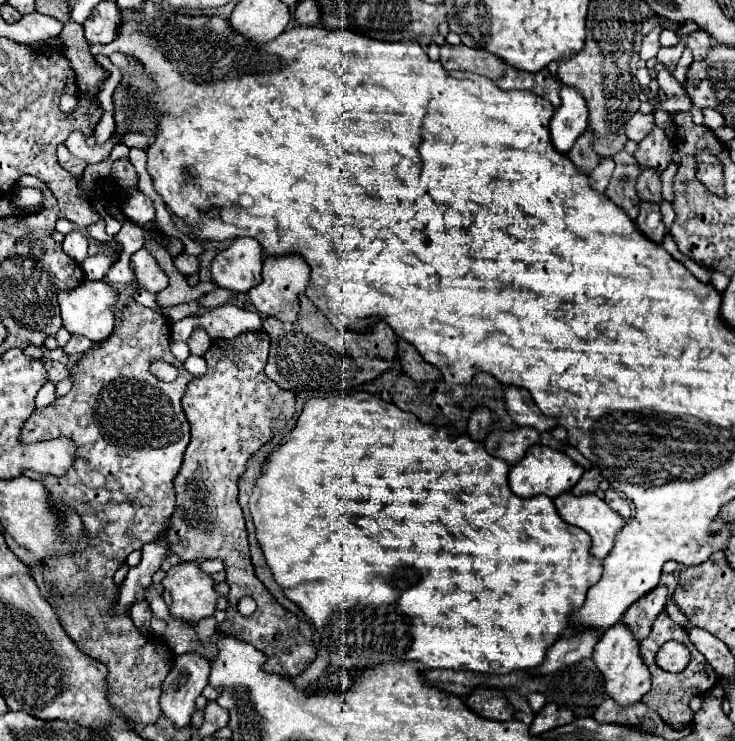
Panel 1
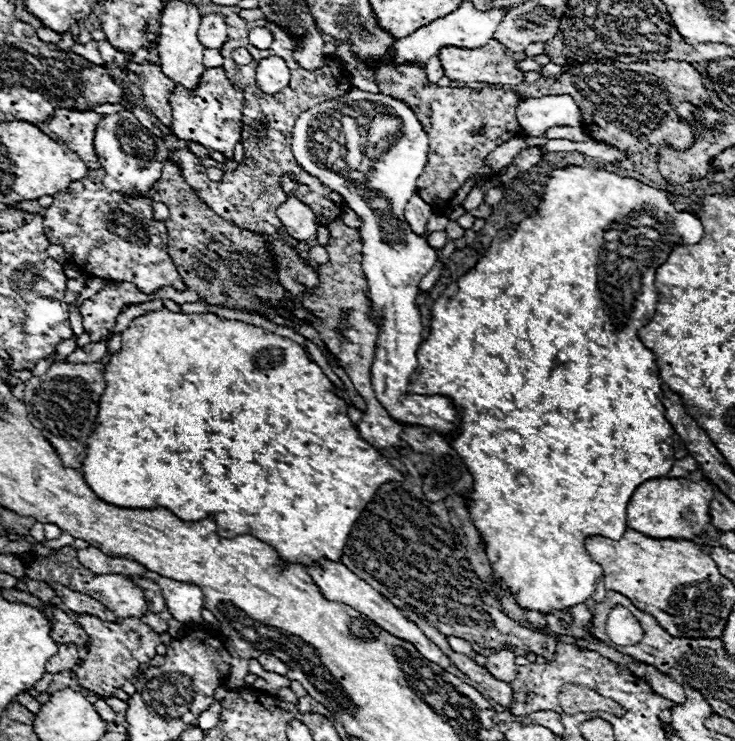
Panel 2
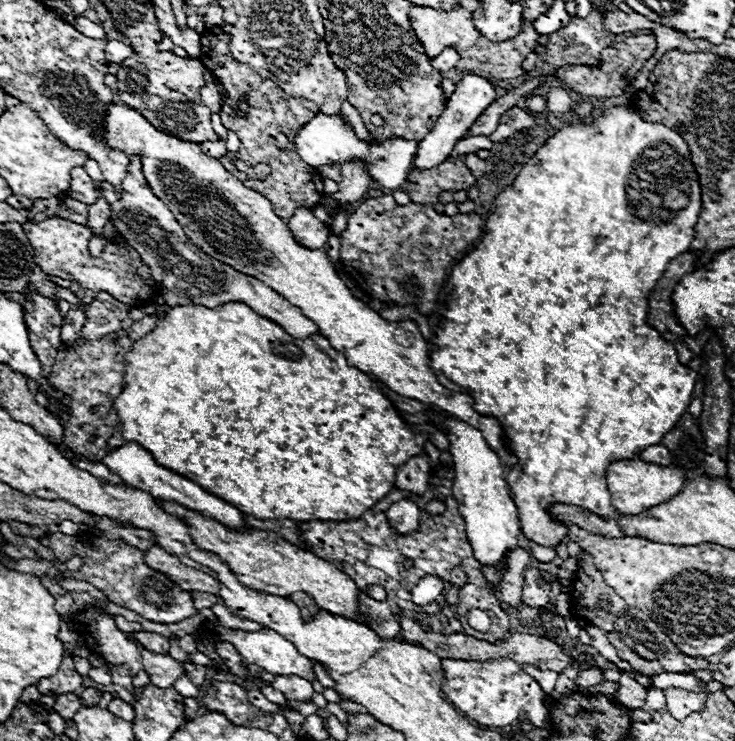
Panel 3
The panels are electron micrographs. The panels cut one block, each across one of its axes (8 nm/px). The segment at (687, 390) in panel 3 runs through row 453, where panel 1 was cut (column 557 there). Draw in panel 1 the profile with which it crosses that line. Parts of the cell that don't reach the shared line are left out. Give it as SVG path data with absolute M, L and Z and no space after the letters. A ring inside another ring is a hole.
M370 392L312 398L304 404L298 424L292 430L292 440L280 444L278 450L268 456L262 474L256 480L250 498L250 514L266 562L272 568L276 582L284 588L284 594L314 622L322 644L340 656L350 656L356 664L418 660L426 668L462 668L488 674L510 674L536 668L544 662L548 648L568 626L572 626L572 612L584 606L588 588L602 576L602 560L592 556L592 540L586 532L566 524L558 516L552 498L542 494L532 498L514 496L508 486L508 464L490 456L482 442L472 440L468 432L452 434L446 426L422 424L414 414L384 402Z

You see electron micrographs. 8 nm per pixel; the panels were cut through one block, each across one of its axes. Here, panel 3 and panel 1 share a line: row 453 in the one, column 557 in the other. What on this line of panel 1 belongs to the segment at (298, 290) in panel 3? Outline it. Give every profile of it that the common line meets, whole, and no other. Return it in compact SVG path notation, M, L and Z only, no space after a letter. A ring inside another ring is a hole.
M562 492L554 498L554 504L564 522L590 534L594 556L604 558L612 550L614 538L624 526L624 518L612 510L604 498L596 494L574 496L570 492Z

